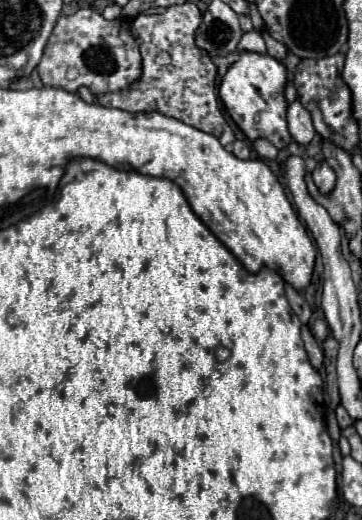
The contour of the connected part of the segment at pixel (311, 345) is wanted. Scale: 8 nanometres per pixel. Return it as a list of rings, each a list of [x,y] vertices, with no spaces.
[[[303,327],[303,341],[305,341],[305,351],[309,355],[309,361],[315,369],[321,369],[323,365],[323,349],[317,345],[317,341],[313,339],[309,327]]]

